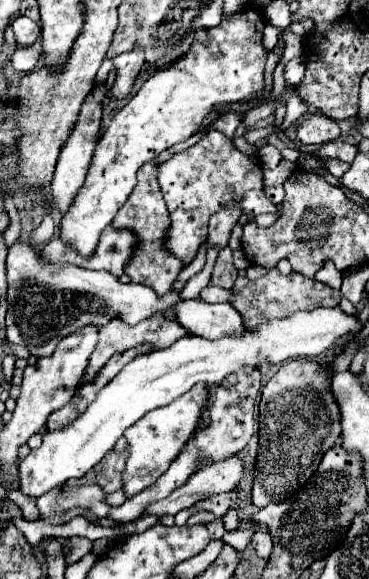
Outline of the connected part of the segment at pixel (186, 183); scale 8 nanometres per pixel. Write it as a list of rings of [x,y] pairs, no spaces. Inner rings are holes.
[[[208,130],[198,144],[164,160],[158,166],[158,184],[172,220],[164,246],[186,266],[196,258],[208,236],[210,216],[222,206],[240,204],[240,210],[246,216],[258,216],[264,212],[276,214],[278,210],[276,204],[264,194],[260,158],[242,154],[232,140],[218,130]]]

